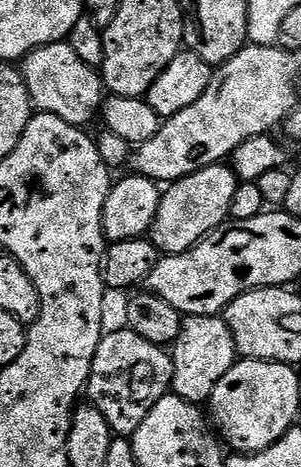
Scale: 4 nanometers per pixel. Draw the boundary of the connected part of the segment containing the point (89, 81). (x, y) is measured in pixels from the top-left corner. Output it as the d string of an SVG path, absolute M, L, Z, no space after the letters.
M69 42L49 43L31 51L21 60L22 80L30 94L30 102L43 115L55 115L68 125L89 128L93 119L99 118L104 102L104 84L95 68L84 65L76 53L72 53Z

